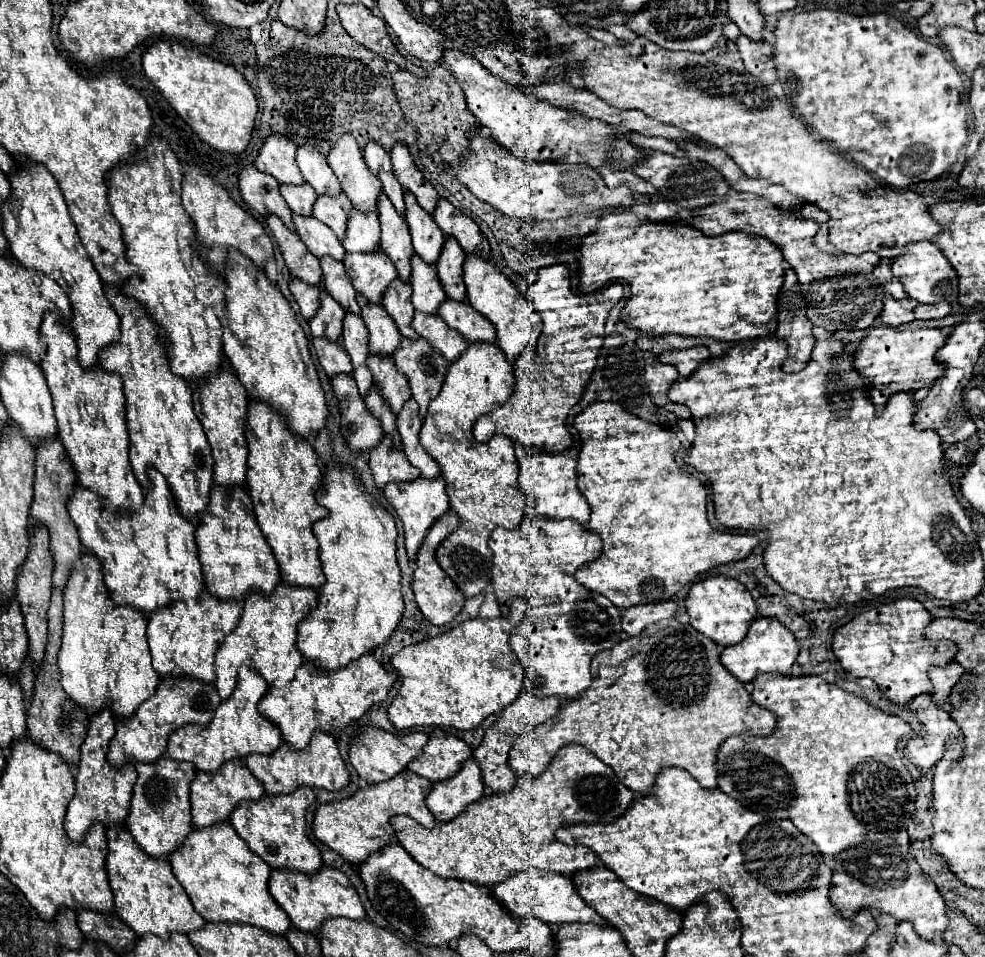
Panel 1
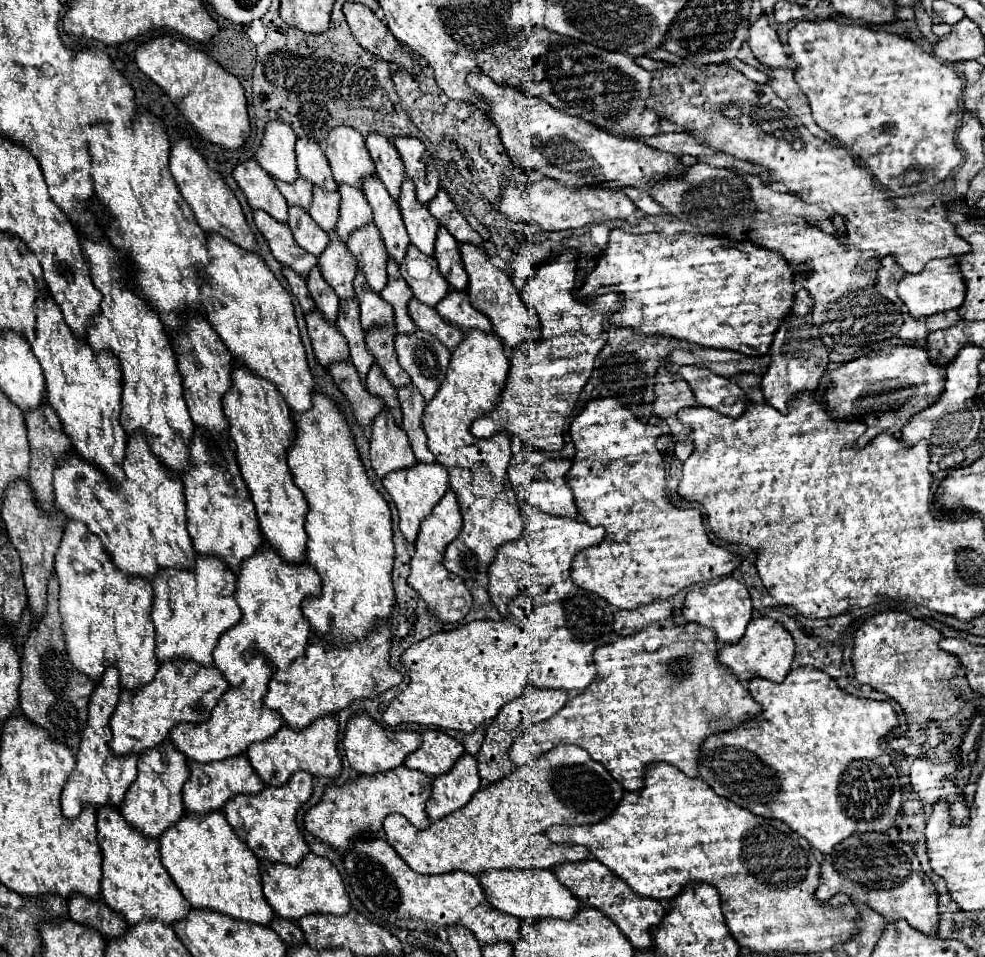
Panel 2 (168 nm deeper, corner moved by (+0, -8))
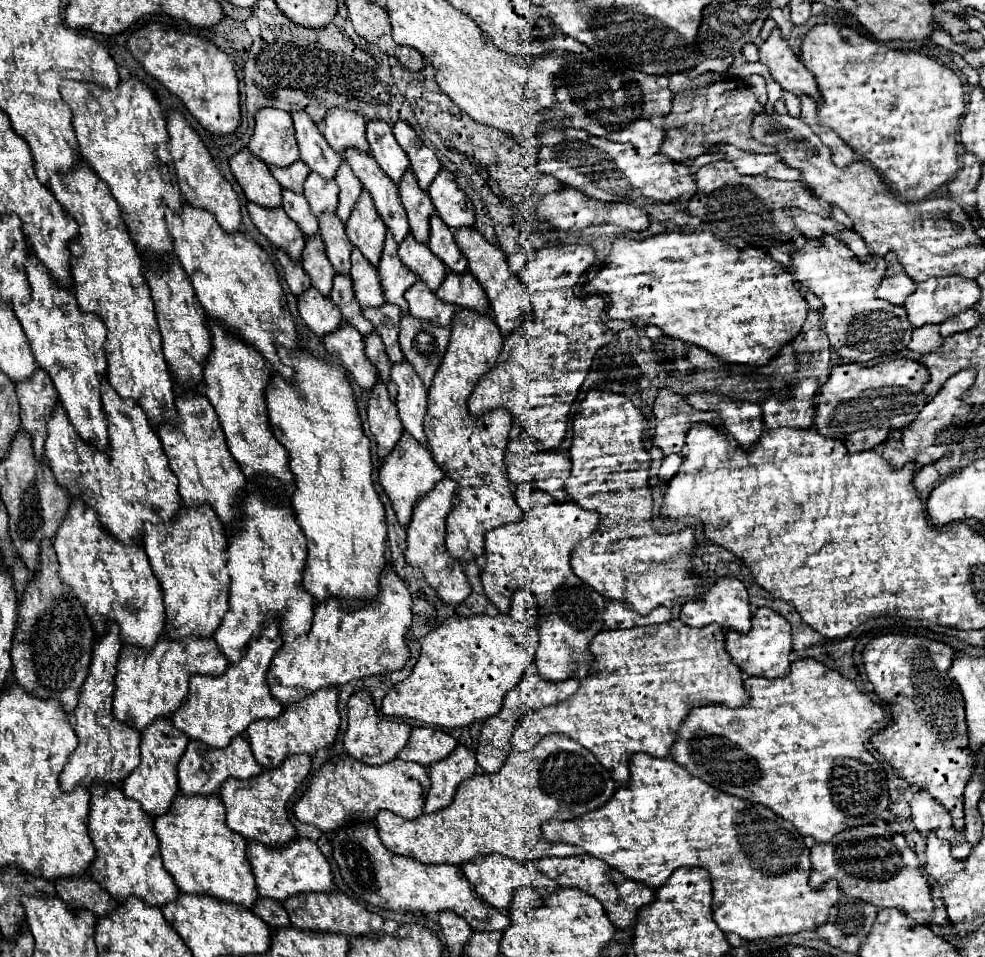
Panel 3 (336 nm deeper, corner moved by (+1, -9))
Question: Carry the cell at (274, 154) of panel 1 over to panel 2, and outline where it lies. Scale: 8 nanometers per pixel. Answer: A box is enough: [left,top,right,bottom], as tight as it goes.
[255,119,299,181]

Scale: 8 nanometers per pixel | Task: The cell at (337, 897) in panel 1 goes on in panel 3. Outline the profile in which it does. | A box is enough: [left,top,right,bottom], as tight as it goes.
[246,838,336,900]

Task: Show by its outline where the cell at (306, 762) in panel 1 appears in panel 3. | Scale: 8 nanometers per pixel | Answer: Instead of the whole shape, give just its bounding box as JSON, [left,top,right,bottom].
[246,690,338,770]

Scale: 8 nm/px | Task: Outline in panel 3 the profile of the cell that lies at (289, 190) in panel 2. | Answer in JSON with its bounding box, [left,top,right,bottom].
[270,160,310,194]

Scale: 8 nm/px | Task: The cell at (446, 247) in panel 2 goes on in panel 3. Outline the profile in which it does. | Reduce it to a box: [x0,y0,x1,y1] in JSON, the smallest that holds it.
[428,214,466,274]

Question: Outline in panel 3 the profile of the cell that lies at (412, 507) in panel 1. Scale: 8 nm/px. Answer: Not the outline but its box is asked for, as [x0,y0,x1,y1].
[380,432,444,528]

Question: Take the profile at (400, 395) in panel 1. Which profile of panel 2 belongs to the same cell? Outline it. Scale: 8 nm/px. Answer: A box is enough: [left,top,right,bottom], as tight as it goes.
[367,321,411,387]

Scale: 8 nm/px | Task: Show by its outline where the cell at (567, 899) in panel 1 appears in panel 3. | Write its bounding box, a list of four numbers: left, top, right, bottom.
[462,854,558,910]

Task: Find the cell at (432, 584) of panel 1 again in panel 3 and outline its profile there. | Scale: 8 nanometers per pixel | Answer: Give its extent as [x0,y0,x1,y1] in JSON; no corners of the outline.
[406,478,470,606]

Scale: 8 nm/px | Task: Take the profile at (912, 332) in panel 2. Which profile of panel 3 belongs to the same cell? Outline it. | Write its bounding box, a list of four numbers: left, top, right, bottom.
[908,324,944,354]

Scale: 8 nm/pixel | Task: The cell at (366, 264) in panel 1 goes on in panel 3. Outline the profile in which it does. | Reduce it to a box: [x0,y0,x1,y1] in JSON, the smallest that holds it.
[346,192,386,268]

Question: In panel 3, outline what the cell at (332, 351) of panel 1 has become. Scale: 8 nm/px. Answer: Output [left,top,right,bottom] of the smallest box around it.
[298,288,342,338]

